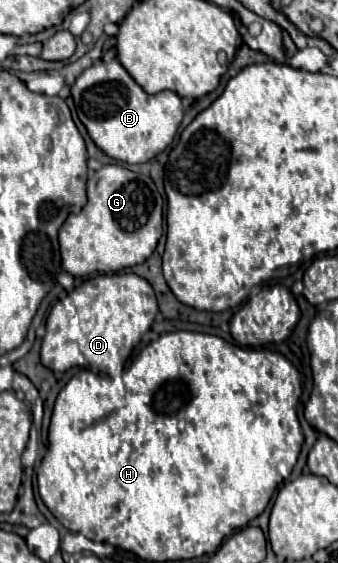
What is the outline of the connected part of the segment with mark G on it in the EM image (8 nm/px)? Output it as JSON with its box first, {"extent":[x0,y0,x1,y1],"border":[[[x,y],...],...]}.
{"extent":[59,165,163,277],"border":[[[105,165],[87,181],[87,203],[79,215],[71,215],[59,229],[61,263],[73,277],[87,277],[91,273],[115,273],[137,263],[143,263],[157,247],[163,223],[163,199],[151,177],[133,173],[123,165]]]}

